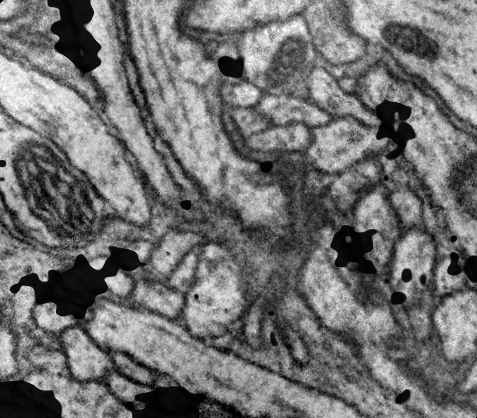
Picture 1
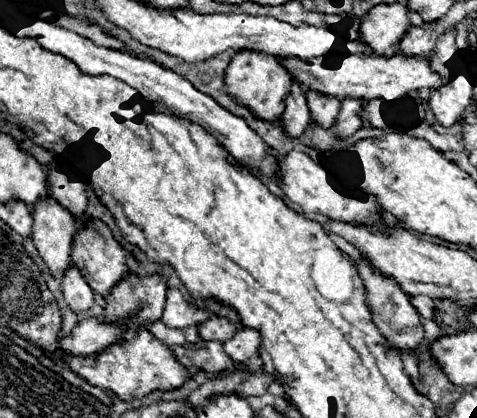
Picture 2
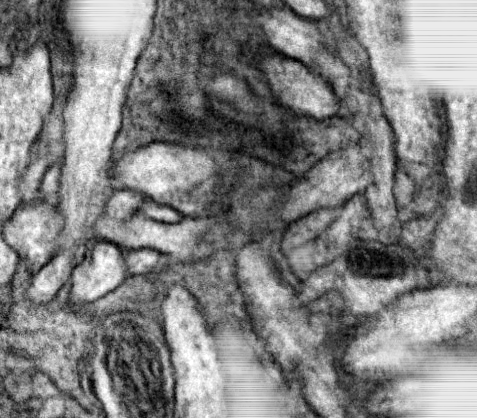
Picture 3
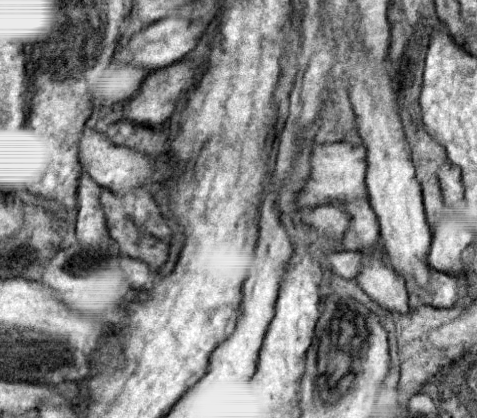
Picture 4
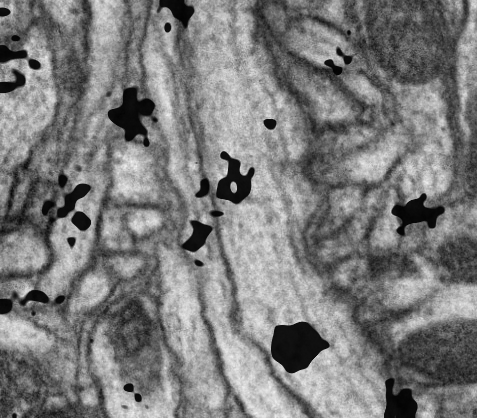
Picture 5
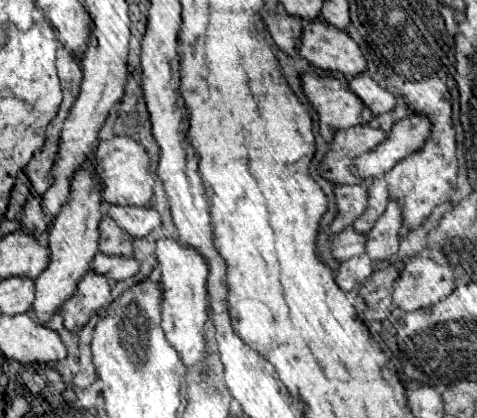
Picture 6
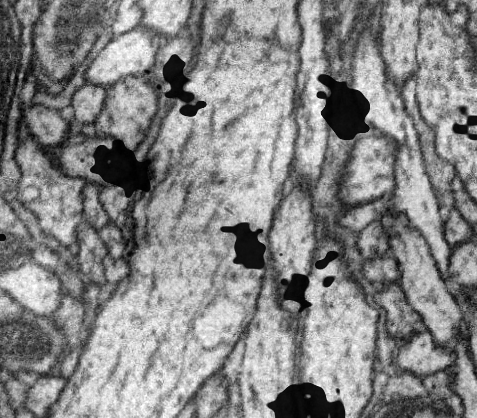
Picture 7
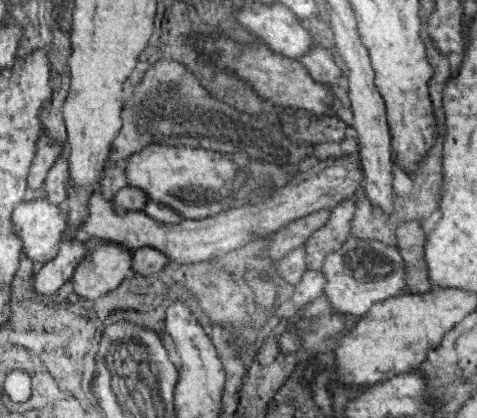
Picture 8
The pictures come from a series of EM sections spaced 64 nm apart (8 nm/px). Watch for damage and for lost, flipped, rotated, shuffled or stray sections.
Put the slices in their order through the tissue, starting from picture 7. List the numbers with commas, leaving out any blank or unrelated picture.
7, 2, 6, 5, 4, 1, 3, 8

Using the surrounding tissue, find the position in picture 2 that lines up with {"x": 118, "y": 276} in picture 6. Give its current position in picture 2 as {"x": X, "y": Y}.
{"x": 351, "y": 131}

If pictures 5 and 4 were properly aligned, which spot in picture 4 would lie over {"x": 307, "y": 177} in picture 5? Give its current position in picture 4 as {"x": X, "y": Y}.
{"x": 169, "y": 177}

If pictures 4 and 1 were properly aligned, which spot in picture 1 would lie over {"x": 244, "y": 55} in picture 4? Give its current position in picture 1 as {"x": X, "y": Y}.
{"x": 356, "y": 309}

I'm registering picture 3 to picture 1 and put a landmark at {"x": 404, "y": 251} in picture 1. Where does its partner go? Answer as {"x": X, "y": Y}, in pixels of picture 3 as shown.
{"x": 307, "y": 53}

